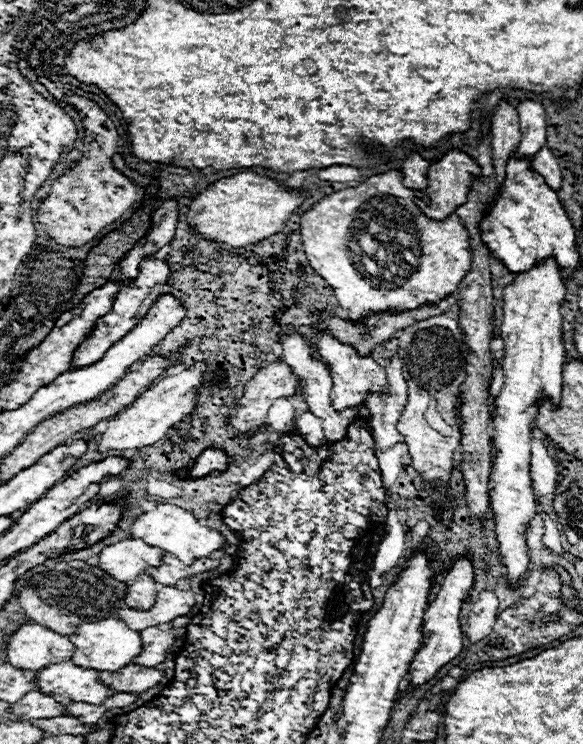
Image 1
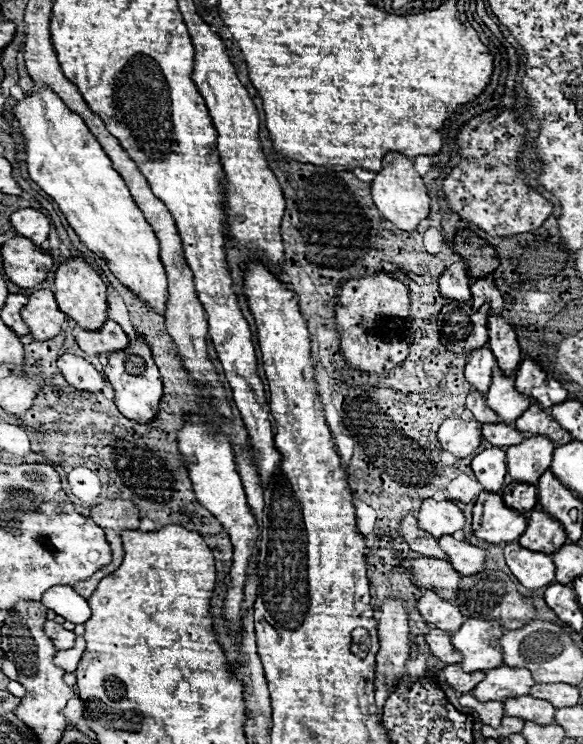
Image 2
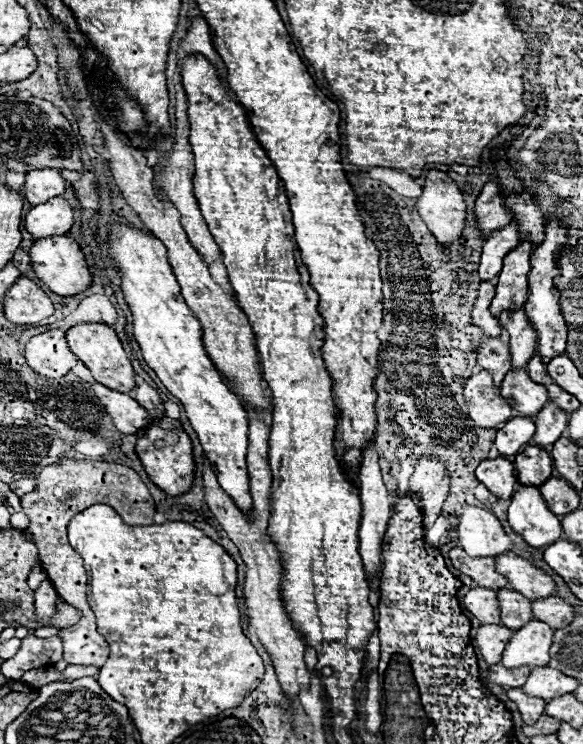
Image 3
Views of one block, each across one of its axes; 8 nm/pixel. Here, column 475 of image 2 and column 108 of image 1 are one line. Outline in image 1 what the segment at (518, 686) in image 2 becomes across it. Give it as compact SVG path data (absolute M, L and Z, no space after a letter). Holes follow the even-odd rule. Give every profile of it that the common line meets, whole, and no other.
M60 662L44 666L36 672L36 686L42 694L48 694L56 698L58 702L88 702L98 704L104 702L114 690L108 690L106 686L100 686L98 672L80 668L76 664Z

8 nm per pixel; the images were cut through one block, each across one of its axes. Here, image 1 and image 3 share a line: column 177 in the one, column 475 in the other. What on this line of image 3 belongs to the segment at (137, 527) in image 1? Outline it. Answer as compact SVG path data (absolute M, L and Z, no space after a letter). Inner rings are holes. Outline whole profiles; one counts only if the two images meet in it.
M462 506L458 518L458 538L460 546L474 558L478 556L500 556L512 548L498 518L478 506Z

